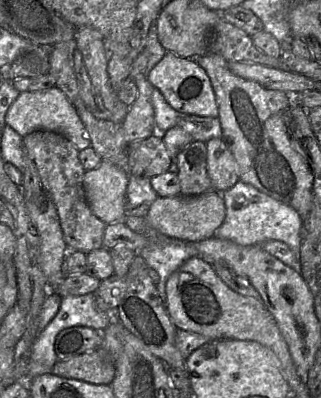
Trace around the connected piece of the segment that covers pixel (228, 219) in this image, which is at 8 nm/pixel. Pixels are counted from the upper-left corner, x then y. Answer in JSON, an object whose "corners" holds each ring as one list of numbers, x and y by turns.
{"corners":[[240,179,232,188,221,194,225,202,226,215,214,237,240,245,261,245,268,240,277,240,286,243,299,257,304,219,294,208,277,201]]}

